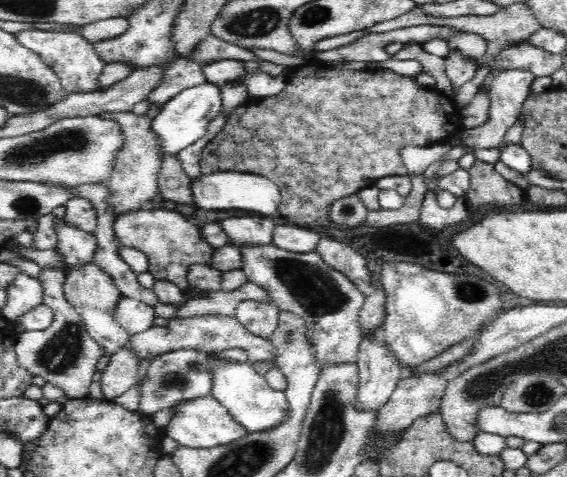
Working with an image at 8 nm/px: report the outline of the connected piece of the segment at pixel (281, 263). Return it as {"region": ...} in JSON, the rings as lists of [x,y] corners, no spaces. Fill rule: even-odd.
{"region":[[[232,241],[230,246],[240,249],[242,270],[248,281],[269,292],[272,303],[281,310],[301,316],[307,328],[307,337],[313,349],[320,371],[330,364],[354,364],[362,342],[358,312],[364,304],[364,294],[345,274],[328,266],[318,252],[292,253],[273,244],[267,246],[238,247]]]}

